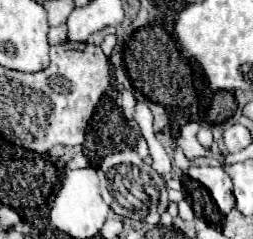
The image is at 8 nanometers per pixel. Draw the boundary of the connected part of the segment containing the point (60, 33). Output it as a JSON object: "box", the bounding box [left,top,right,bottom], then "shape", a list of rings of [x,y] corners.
{"box":[49,25,67,45],"shape":[[[57,25],[57,27],[50,27],[49,29],[49,44],[59,45],[67,41],[67,29],[65,25]]]}

